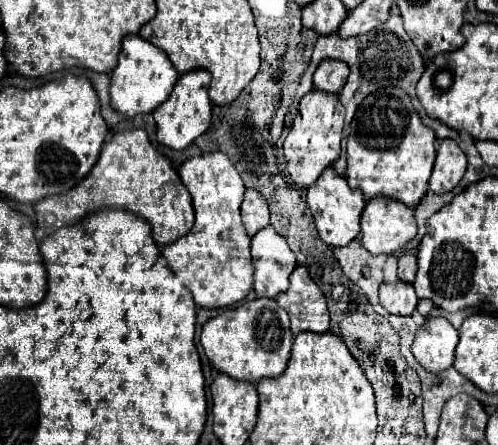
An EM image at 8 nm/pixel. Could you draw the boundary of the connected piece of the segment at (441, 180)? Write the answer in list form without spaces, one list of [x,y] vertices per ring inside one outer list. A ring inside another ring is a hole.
[[[440,139],[438,155],[430,177],[430,191],[432,193],[448,193],[452,191],[466,171],[466,155],[458,147],[454,139]]]

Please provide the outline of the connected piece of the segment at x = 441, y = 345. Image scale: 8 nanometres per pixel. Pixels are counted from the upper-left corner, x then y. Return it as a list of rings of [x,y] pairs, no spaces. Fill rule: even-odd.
[[[428,317],[416,331],[412,353],[418,363],[430,371],[440,373],[454,363],[454,349],[458,345],[458,331],[444,317]]]

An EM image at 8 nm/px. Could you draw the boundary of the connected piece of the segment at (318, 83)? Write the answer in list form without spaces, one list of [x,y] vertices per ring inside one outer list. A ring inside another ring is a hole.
[[[322,59],[314,73],[314,87],[326,93],[338,93],[348,79],[348,65],[338,59]]]

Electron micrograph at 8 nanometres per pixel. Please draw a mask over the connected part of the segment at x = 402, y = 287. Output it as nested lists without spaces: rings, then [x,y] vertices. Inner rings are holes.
[[[394,281],[380,285],[380,303],[392,315],[412,315],[418,305],[418,295],[410,283]]]

